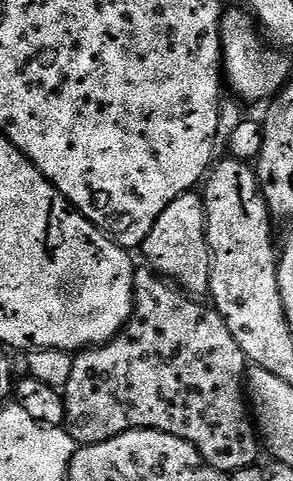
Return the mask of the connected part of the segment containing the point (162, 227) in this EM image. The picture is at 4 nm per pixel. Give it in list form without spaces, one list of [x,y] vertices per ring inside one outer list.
[[[189,193],[170,201],[170,205],[162,209],[162,217],[154,221],[154,229],[150,229],[150,237],[146,237],[142,254],[148,258],[147,266],[151,270],[163,275],[185,292],[196,297],[203,296],[208,291],[212,272],[203,198],[199,194]]]

